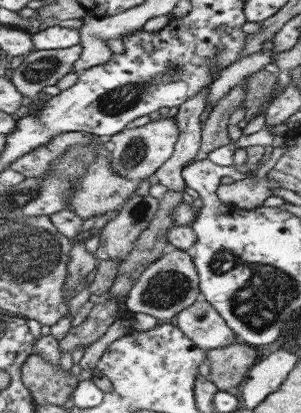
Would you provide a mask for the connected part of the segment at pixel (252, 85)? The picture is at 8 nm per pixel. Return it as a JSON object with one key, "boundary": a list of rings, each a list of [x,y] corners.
{"boundary":[[[265,69],[258,70],[246,78],[246,93],[243,102],[239,106],[244,107],[243,119],[247,121],[252,119],[254,113],[267,107],[266,99],[272,91],[274,91],[274,83],[276,83],[276,74],[270,73]]]}

